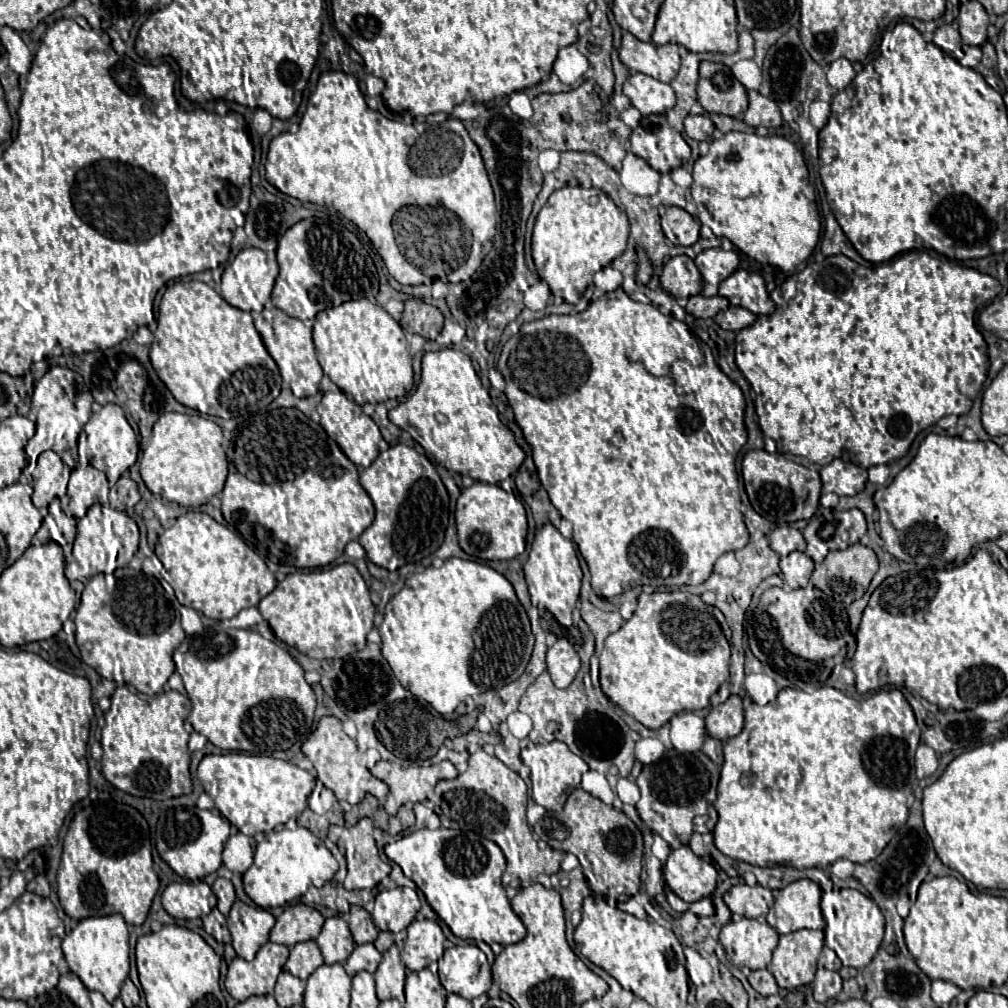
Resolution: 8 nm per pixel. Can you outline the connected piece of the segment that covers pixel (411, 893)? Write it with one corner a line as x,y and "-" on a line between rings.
393,888
377,894
371,916
379,930
401,932
415,920
419,908
421,902
413,888

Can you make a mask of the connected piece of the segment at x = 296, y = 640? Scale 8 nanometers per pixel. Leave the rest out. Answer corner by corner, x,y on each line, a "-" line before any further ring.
353,564
313,572
291,572
257,608
279,640
317,660
339,658
361,650
375,616
369,588

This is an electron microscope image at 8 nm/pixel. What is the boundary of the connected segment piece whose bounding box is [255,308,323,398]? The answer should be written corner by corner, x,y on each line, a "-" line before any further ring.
265,308
261,314
255,314
255,328
263,338
263,344
271,358
277,362
283,380
291,386
297,398
315,396
319,392
319,384
323,378
323,370
317,362
311,328
305,326
301,320
287,316
279,308

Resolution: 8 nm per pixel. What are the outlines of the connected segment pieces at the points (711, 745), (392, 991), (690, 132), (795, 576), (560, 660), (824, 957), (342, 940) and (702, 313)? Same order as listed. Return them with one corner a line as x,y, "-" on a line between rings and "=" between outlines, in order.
707,738
703,744
703,752
715,762
715,764
723,764
723,742
715,740
715,738
=
393,944
385,954
383,960
375,972
375,984
377,984
377,998
389,1000
397,998
402,1004
405,1003
404,984
405,966
399,958
399,948
=
687,116
685,118
685,134
693,140
713,140
713,122
707,116
=
791,552
781,558
781,574
789,588
803,588
809,584
813,560
803,552
=
557,638
557,642
547,650
547,670
557,688
567,688
579,672
579,656
567,638
=
824,946
818,959
819,967
823,966
829,970
839,971
843,966
835,952
=
341,916
327,918
323,924
323,930
315,942
325,958
325,964
335,964
335,962
343,964
355,948
349,926
=
697,294
697,296
691,296
685,310
695,316
695,318
713,318
717,312
721,310
727,310
729,308
729,300
723,298
723,296
713,296
713,298
707,298
703,294

